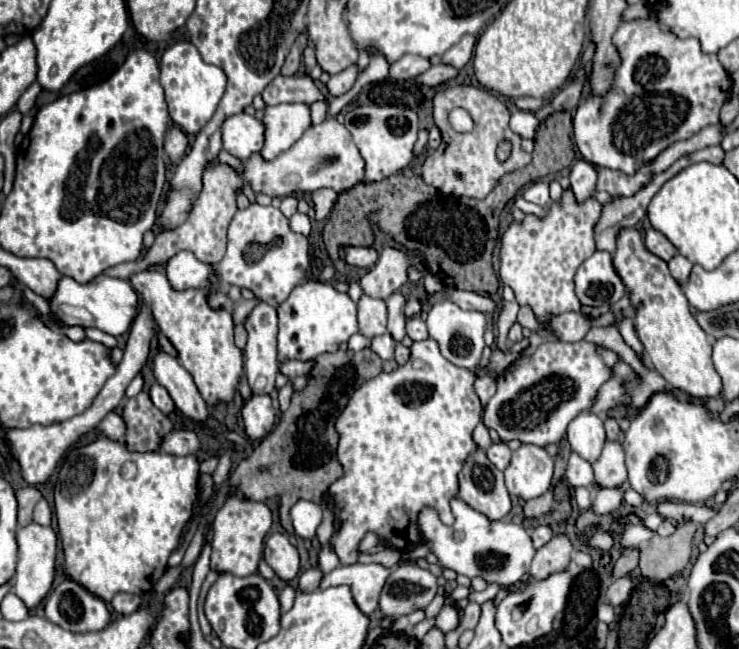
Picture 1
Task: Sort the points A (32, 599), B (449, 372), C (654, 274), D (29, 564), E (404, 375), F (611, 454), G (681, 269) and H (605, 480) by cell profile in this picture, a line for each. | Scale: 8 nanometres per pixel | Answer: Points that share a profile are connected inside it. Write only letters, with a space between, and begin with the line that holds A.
A D
B E
C
F H
G

